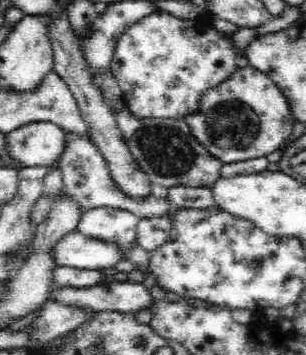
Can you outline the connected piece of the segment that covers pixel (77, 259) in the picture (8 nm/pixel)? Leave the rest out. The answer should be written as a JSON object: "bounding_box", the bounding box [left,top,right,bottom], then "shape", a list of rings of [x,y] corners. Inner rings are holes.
{"bounding_box":[53,230,129,270],"shape":[[[78,230],[61,237],[58,243],[53,250],[53,259],[57,267],[103,270],[113,268],[120,261],[129,258],[114,242],[89,238]]]}

